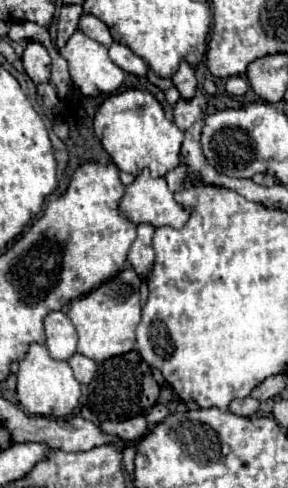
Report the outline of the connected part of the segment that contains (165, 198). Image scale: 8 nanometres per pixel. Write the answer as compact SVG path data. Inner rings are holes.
M149 169L141 171L119 201L119 211L133 223L149 223L153 227L183 227L189 213L175 201L165 179L153 179Z

